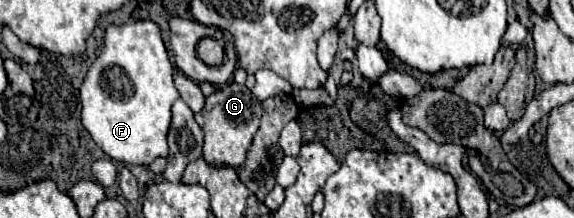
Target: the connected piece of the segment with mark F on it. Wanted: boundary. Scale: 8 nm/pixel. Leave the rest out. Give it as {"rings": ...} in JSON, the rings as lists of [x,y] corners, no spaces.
{"rings":[[[135,21],[125,25],[111,25],[105,31],[105,49],[91,65],[81,87],[81,121],[93,141],[115,161],[129,165],[151,165],[157,157],[167,157],[167,133],[171,125],[171,105],[179,99],[173,85],[173,65],[163,45],[157,23]]]}

